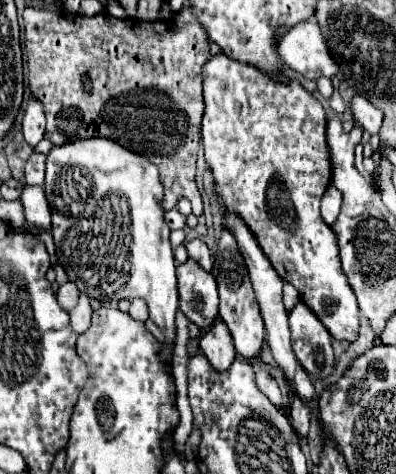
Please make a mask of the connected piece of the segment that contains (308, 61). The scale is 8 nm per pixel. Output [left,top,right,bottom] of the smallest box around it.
[278,20,338,80]

